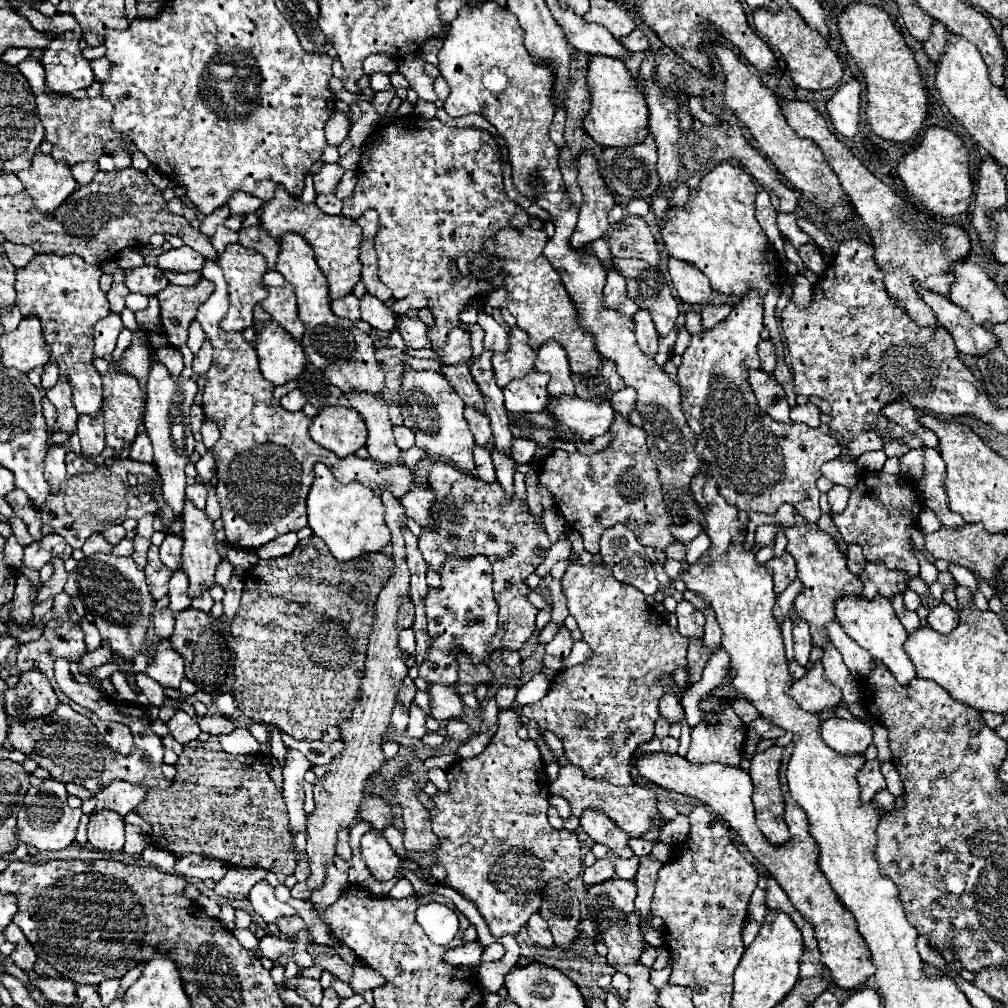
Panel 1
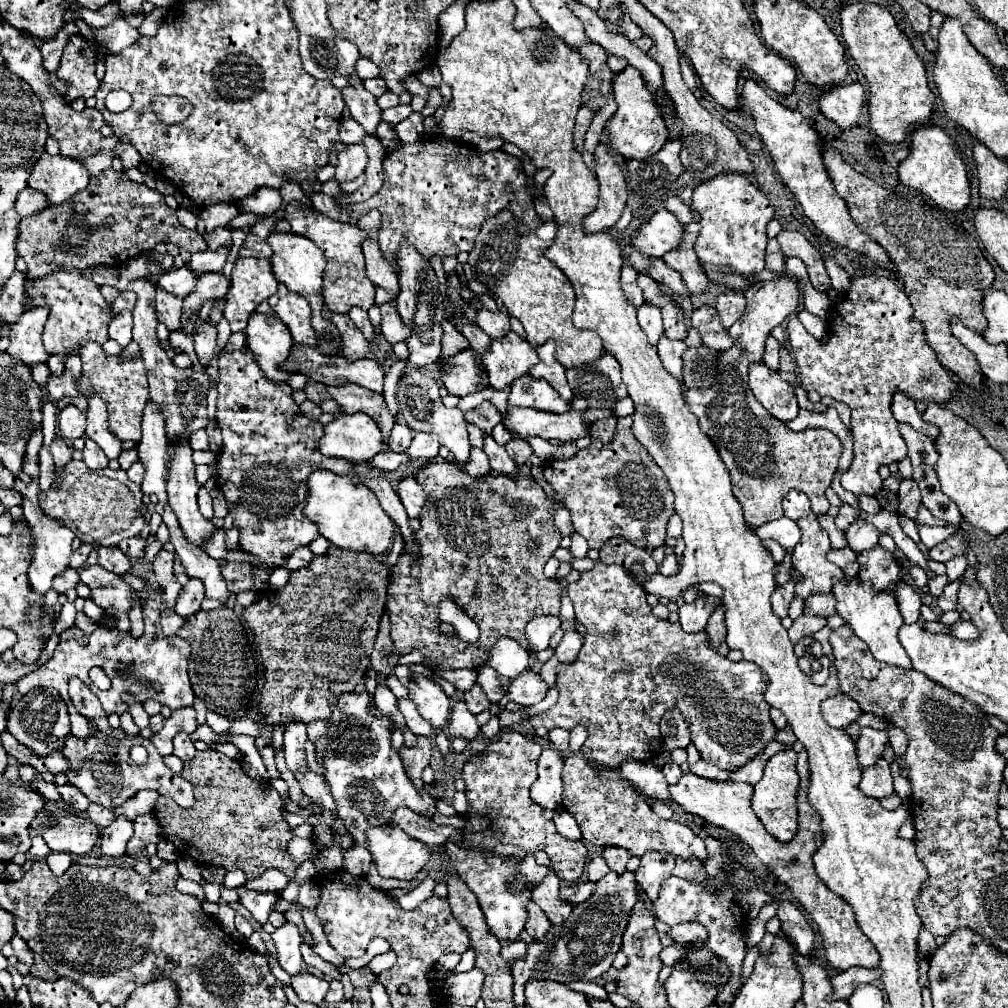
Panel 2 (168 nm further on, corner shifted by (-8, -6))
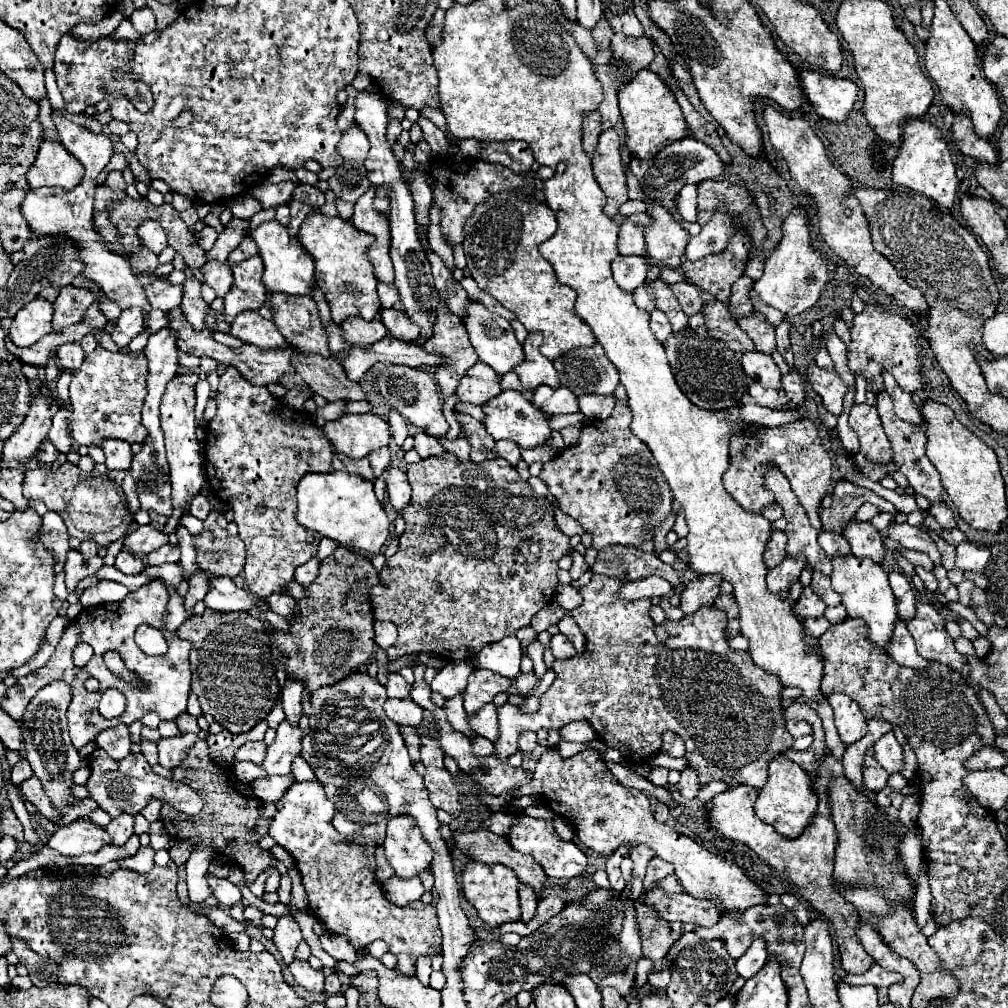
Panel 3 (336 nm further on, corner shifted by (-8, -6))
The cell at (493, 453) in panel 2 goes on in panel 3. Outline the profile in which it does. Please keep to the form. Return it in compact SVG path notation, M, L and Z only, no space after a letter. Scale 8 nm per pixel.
M456 414L456 420L460 428L466 434L466 440L470 442L470 460L480 462L480 460L492 460L496 458L494 452L494 438L488 438L488 432L484 430L482 422L474 420L468 414Z

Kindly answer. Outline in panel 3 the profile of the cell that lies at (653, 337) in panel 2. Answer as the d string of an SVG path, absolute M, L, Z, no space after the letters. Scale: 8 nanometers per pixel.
M648 282L638 286L636 292L632 292L632 296L634 296L634 302L638 306L642 306L642 310L646 310L646 312L652 312L656 308L654 306L654 294L652 294L652 288L650 288Z

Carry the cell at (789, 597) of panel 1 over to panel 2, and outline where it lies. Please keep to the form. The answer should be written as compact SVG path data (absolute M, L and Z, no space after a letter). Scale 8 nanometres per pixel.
M794 574L792 580L786 584L786 586L778 586L772 594L772 610L778 618L786 618L788 616L788 606L794 598L794 586L798 582L798 576Z

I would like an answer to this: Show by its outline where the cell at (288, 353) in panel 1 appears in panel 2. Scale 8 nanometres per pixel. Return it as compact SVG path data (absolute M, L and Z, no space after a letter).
M252 314L252 318L248 320L246 338L248 350L256 354L256 360L260 362L266 378L274 384L284 384L292 376L292 372L284 370L282 364L290 358L294 346L286 324L282 324L282 320L276 316Z

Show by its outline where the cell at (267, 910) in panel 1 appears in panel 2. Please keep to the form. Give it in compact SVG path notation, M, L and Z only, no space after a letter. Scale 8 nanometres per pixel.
M240 890L240 902L250 910L254 920L260 924L268 922L270 912L274 910L278 900L276 892L256 892L256 890Z

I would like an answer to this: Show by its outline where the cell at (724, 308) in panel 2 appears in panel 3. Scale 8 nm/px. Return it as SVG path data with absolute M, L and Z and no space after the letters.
M742 276L734 286L730 294L730 314L732 316L746 316L752 312L752 300L750 300L750 290L752 290L754 280L748 276Z

